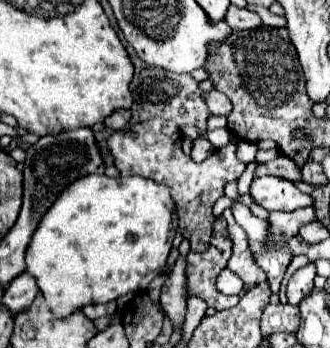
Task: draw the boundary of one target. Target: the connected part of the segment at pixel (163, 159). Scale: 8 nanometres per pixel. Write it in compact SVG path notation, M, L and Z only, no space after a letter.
M149 119L137 125L129 125L127 129L115 133L109 139L109 149L123 177L141 175L171 189L171 195L177 205L179 229L183 229L183 237L191 237L191 251L195 253L207 251L207 247L211 245L211 227L215 223L213 215L215 201L224 195L225 185L238 179L245 170L245 164L235 157L235 147L237 147L235 143L229 143L217 149L203 163L195 163L181 151L179 127L163 119Z

